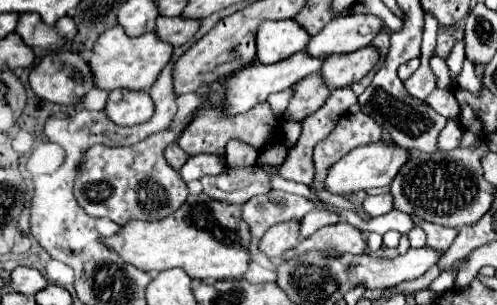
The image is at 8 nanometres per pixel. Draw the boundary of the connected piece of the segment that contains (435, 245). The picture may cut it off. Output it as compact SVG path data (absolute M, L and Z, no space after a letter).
M412 216L412 218L414 218L414 222L418 222L418 226L424 228L424 232L428 234L426 246L432 246L432 250L440 250L440 254L448 250L448 246L454 242L454 238L456 238L456 234L458 234L458 230L454 230L454 228L436 226L436 224L424 222L424 220L416 218L416 216Z

